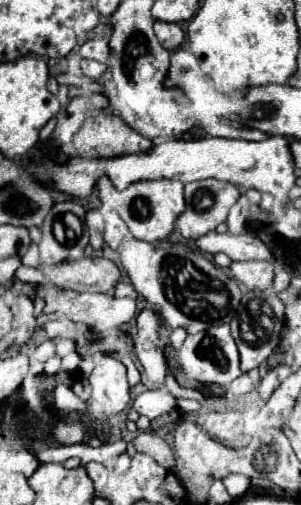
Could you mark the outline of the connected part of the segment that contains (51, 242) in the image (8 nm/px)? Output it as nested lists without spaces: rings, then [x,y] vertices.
[[[49,218],[45,220],[43,238],[39,242],[39,252],[41,252],[41,262],[43,264],[55,264],[55,262],[61,262],[61,260],[67,260],[67,258],[79,258],[79,256],[83,256],[83,248],[85,246],[87,246],[87,238],[85,236],[77,244],[73,244],[71,248],[63,246],[61,242],[55,240],[55,236],[51,232]]]

